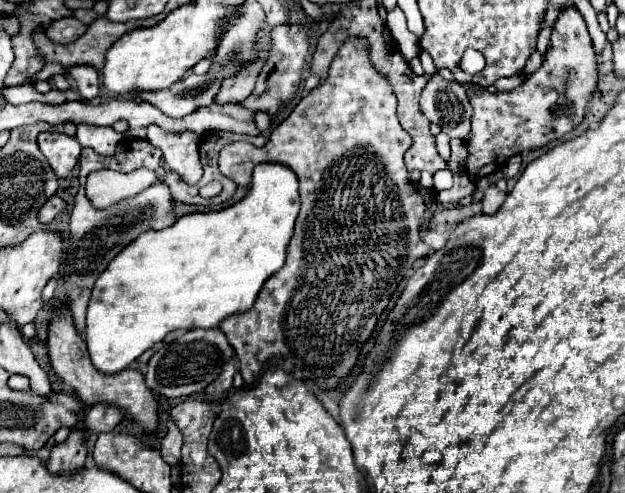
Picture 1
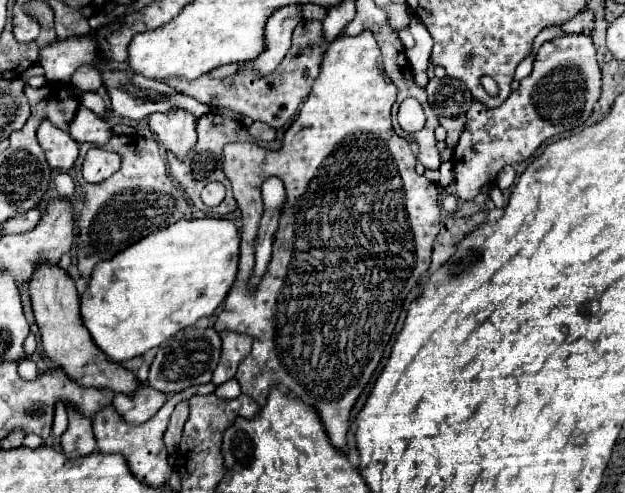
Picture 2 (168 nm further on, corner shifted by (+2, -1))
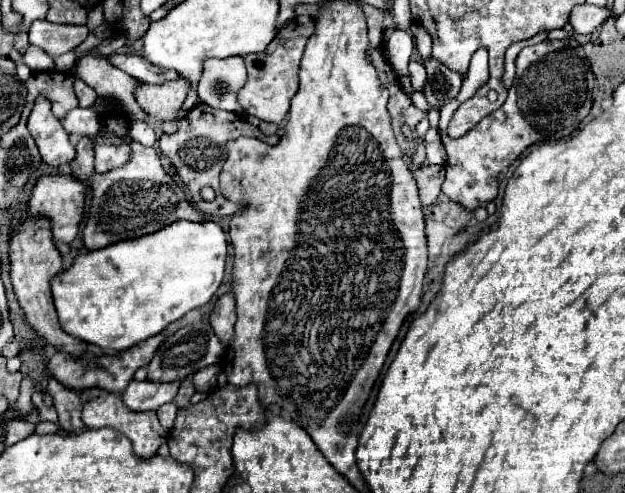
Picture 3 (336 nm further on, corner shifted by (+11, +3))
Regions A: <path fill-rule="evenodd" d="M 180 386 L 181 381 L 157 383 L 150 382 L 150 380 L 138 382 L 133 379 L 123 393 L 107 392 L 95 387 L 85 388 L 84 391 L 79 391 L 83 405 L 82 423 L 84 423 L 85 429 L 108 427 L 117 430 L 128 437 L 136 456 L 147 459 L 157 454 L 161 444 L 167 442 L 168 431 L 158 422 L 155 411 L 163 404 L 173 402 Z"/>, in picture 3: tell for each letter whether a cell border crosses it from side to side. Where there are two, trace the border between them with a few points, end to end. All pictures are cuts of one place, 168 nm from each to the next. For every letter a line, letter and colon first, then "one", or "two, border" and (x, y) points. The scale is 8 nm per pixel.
A: two, border (122, 393), (122, 401), (131, 409), (136, 411), (154, 411)

